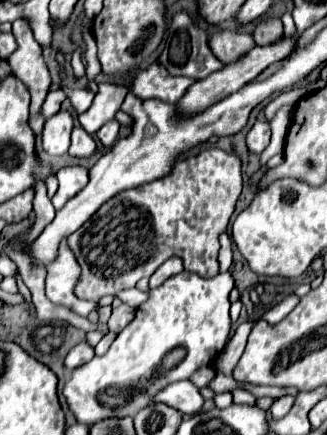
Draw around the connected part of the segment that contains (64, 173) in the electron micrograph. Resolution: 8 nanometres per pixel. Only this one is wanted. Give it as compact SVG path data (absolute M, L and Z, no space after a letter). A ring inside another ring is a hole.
M69 166L69 168L61 168L57 172L57 180L59 180L59 190L53 196L55 210L63 208L63 204L71 196L75 196L75 192L79 192L79 188L83 188L83 184L87 184L89 172L83 166Z

